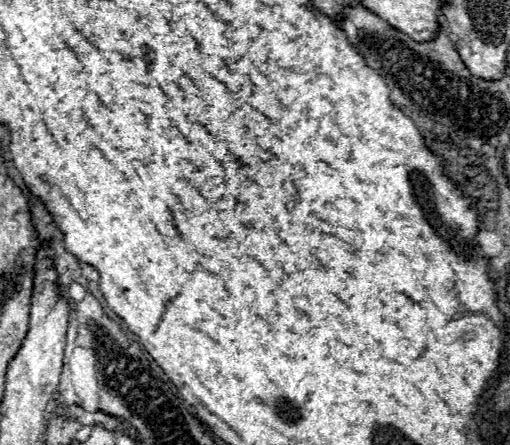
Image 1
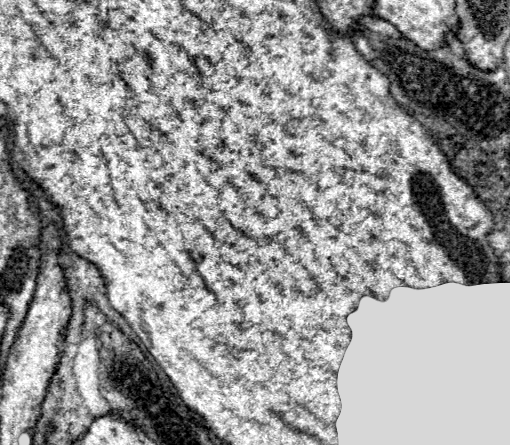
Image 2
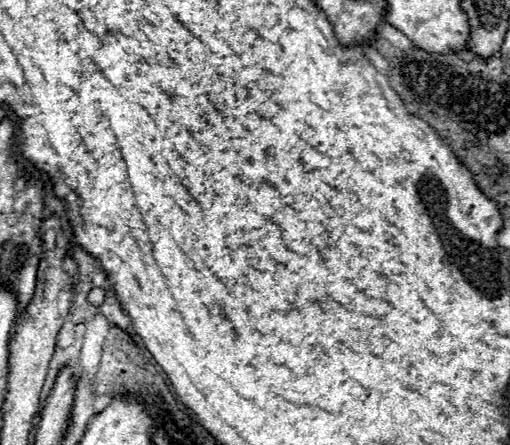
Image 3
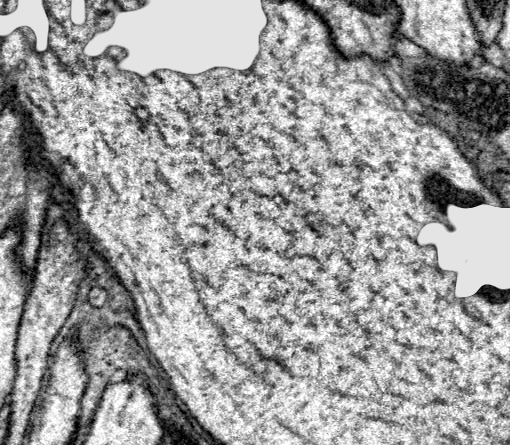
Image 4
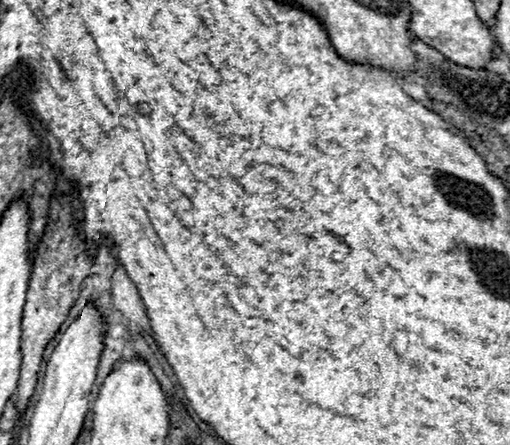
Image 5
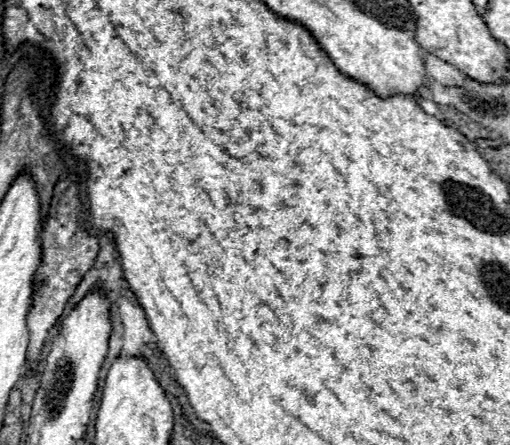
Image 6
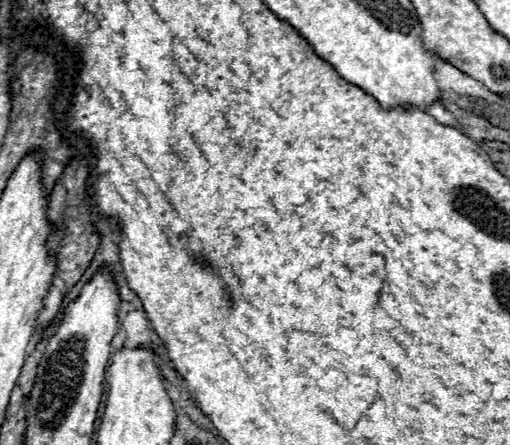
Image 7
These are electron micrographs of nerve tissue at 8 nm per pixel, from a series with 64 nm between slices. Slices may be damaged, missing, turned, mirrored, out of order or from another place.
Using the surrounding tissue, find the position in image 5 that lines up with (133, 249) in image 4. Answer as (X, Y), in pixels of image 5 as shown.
(135, 244)

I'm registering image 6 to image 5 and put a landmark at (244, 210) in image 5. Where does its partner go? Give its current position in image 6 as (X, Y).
(242, 215)

